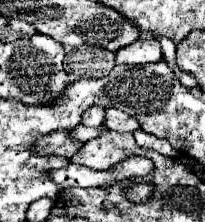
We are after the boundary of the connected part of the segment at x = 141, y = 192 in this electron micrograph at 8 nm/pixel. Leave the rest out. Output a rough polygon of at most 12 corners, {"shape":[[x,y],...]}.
{"shape":[[147,182],[133,184],[127,192],[129,200],[143,202],[151,196]]}

